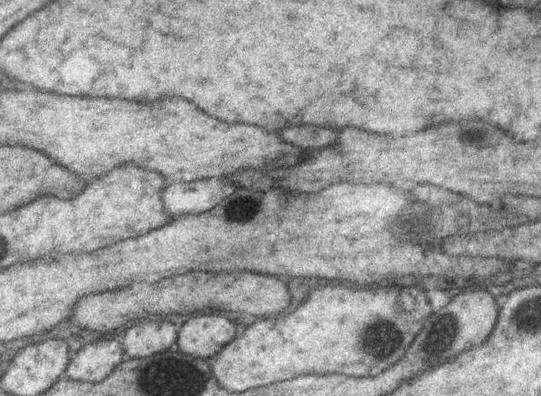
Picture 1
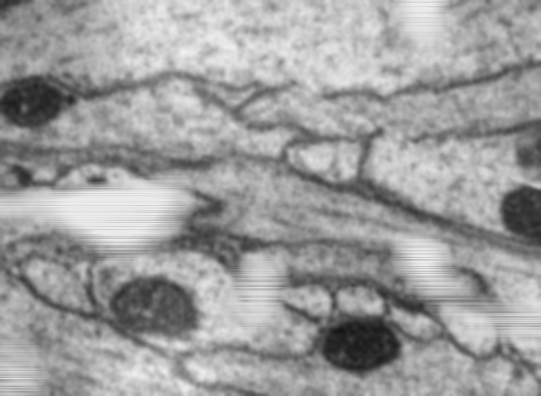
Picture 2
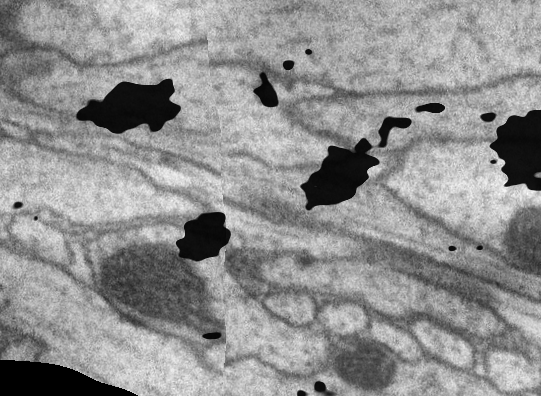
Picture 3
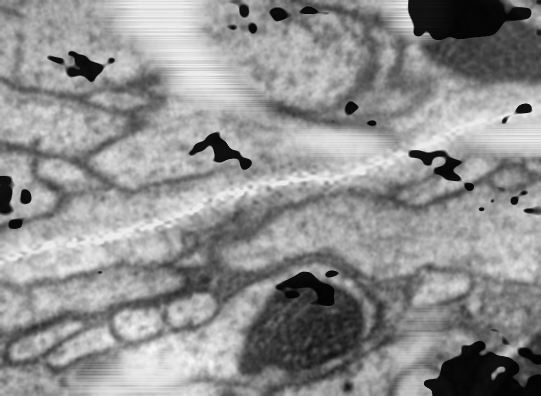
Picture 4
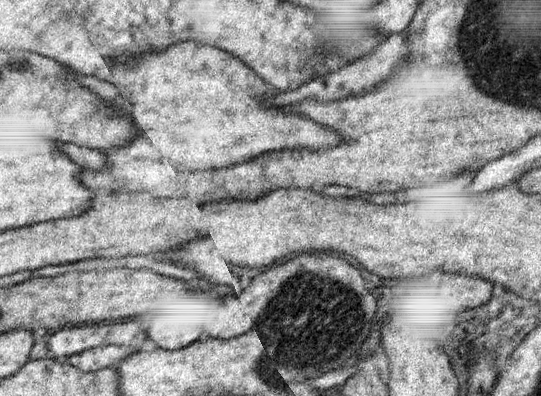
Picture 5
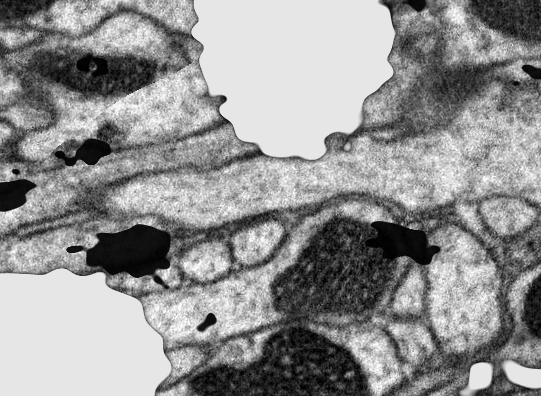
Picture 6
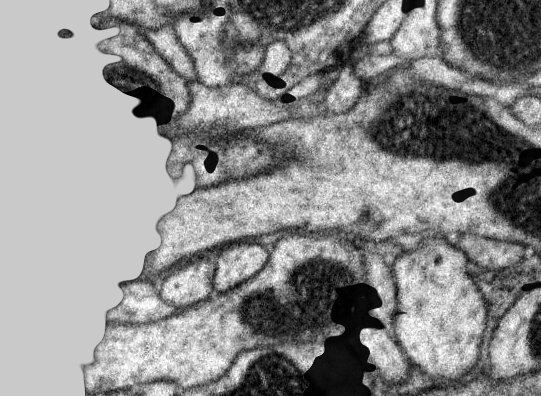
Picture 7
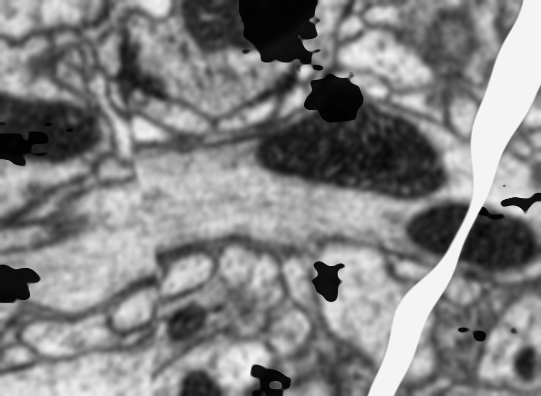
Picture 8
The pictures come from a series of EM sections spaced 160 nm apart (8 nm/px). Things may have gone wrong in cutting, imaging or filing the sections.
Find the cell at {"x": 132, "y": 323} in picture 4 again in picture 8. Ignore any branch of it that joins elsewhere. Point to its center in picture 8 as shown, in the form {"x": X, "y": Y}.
{"x": 138, "y": 310}

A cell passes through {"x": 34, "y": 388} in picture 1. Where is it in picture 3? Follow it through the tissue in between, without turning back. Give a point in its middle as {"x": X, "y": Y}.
{"x": 443, "y": 344}

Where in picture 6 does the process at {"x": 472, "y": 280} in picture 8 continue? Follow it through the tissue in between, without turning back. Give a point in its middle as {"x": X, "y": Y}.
{"x": 507, "y": 219}

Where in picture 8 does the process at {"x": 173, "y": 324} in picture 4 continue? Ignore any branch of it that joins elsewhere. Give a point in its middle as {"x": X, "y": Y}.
{"x": 183, "y": 275}

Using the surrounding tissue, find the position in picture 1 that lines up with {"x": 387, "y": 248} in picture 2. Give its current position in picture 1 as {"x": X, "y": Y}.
{"x": 127, "y": 287}

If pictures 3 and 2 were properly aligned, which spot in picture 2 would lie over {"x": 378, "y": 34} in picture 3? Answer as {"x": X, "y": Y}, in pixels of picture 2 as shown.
{"x": 397, "y": 35}

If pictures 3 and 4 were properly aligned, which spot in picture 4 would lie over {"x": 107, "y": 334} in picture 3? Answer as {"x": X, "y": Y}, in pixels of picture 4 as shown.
{"x": 362, "y": 383}

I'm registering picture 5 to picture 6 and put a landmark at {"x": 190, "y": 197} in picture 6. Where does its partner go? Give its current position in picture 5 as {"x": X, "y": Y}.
{"x": 172, "y": 255}

